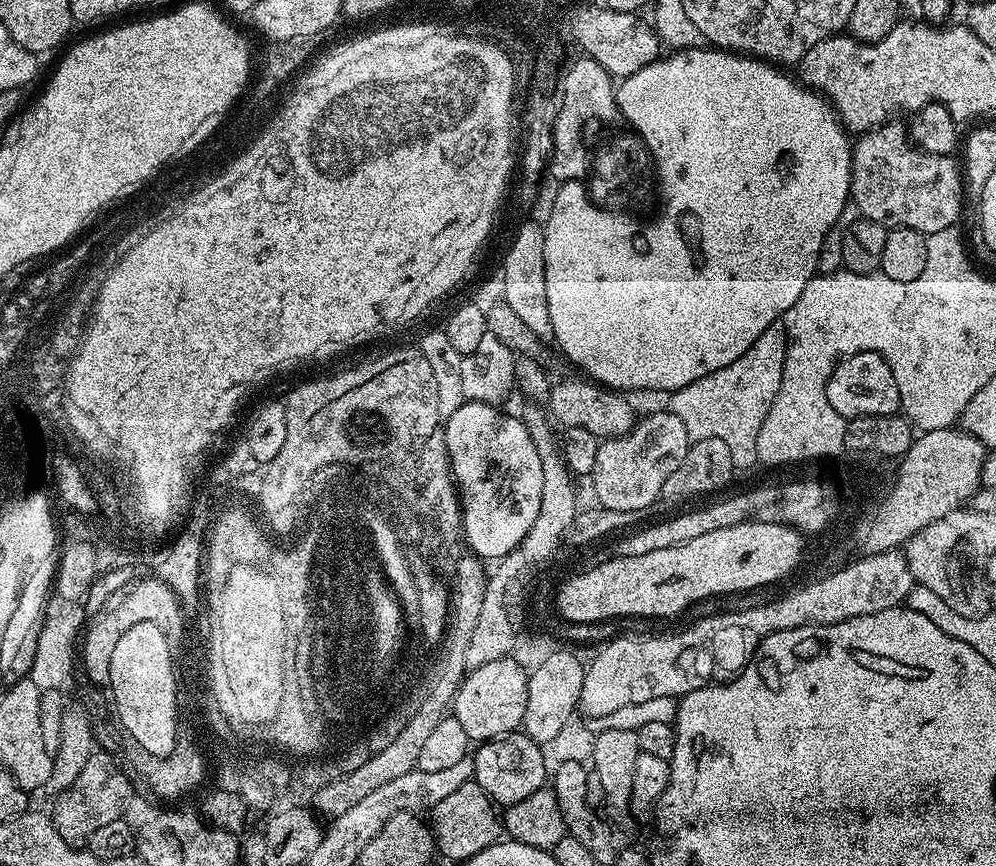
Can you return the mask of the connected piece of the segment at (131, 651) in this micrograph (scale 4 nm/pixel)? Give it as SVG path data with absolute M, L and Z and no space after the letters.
M138 622L138 626L130 626L130 630L126 630L122 638L118 638L118 646L114 646L114 658L110 658L110 700L120 725L132 735L134 742L139 742L145 750L158 756L170 755L176 742L178 672L177 669L176 672L172 669L172 662L174 656L170 652L168 637L162 628L154 626L154 622Z

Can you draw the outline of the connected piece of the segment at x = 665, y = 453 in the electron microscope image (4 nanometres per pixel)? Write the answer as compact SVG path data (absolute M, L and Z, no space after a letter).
M670 410L663 411L637 419L629 435L608 438L599 445L594 480L601 509L639 514L661 499L664 483L678 469L690 445L686 426Z

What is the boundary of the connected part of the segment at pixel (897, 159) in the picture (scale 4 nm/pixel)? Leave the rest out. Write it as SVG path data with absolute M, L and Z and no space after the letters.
M885 122L867 132L855 141L852 149L852 190L851 203L856 204L859 215L866 220L873 220L891 230L909 228L925 234L953 227L961 219L965 207L962 168L952 161L951 155L940 156L937 152L925 152L910 139L909 129L897 122Z

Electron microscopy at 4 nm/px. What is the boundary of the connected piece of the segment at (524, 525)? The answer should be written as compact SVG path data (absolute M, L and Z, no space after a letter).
M468 402L461 405L461 408L447 413L444 437L450 471L462 505L462 536L465 541L468 539L469 546L473 548L469 549L477 557L496 562L518 547L522 538L526 538L530 526L534 526L534 518L538 518L538 506L542 502L542 462L526 426L518 418L472 420L473 405Z

